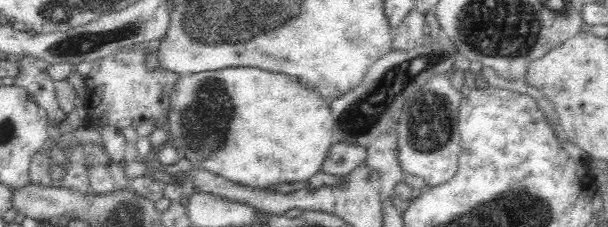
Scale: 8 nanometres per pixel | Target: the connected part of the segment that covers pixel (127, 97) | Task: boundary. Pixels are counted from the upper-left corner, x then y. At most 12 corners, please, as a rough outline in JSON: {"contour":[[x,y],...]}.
{"contour":[[159,40],[91,62],[83,106],[95,127],[169,113],[179,75],[150,72]]}

